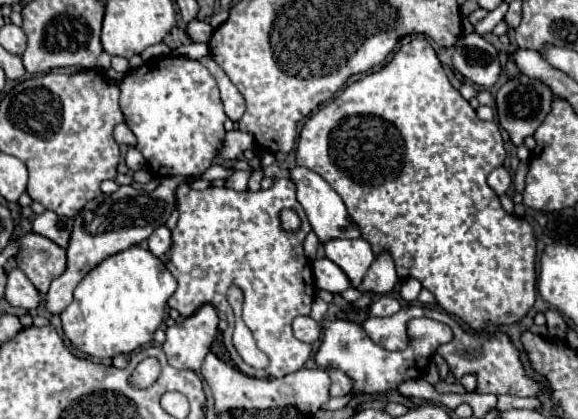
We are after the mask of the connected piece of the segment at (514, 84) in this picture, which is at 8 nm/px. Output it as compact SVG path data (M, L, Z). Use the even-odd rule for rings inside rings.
M526 75L508 79L496 93L496 107L498 107L498 123L502 129L508 131L510 141L518 147L524 143L526 137L534 135L534 131L542 125L542 121L552 111L554 93L548 85L544 85L540 79L530 79Z

